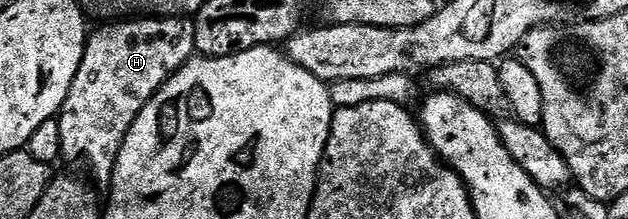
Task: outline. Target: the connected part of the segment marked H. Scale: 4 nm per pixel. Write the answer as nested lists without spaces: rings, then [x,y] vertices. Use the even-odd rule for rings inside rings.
[[[181,16],[122,18],[101,26],[103,28],[98,28],[95,32],[93,29],[89,33],[80,70],[76,70],[76,78],[72,78],[72,90],[68,90],[68,98],[64,98],[64,106],[56,119],[60,126],[61,159],[67,160],[72,167],[79,168],[82,172],[90,171],[89,179],[95,185],[106,186],[114,173],[124,138],[128,130],[132,130],[132,122],[136,122],[140,110],[148,106],[150,99],[162,89],[168,78],[172,78],[172,74],[176,74],[189,60],[194,59],[196,26],[193,19]]]

